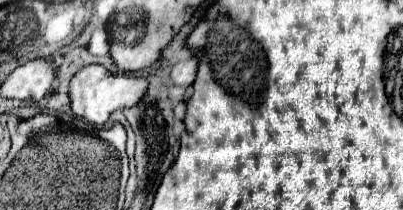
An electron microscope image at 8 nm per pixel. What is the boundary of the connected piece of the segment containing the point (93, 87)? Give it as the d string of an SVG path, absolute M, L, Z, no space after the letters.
M86 65L70 79L72 113L102 127L108 121L112 111L136 105L140 97L144 95L146 87L148 87L148 81L144 77L134 77L134 75L124 75L124 73L112 75L104 65Z

